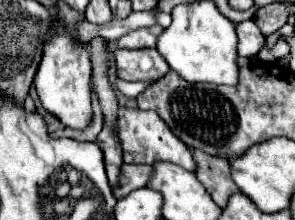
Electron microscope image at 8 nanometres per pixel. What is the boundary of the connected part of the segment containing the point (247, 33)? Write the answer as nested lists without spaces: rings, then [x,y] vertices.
[[[254,19],[238,23],[236,25],[236,33],[238,33],[238,55],[242,55],[242,57],[258,55],[258,51],[262,49],[266,39],[260,33],[258,25],[254,23]]]

